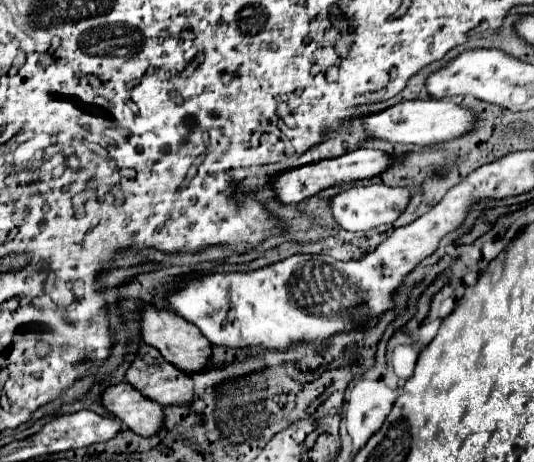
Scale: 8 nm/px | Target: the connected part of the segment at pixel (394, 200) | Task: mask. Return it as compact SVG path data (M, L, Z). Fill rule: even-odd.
M367 185L367 187L351 187L349 191L341 191L331 199L331 211L337 223L347 231L369 231L385 223L393 223L409 205L411 191L407 187L387 187L387 185Z

